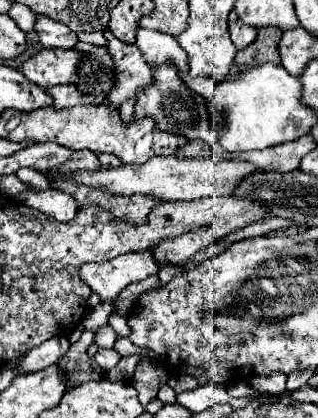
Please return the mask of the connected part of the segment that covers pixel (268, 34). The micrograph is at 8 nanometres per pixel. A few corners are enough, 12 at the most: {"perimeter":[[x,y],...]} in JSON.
{"perimeter":[[263,27],[255,43],[237,51],[235,67],[281,63],[279,29]]}

